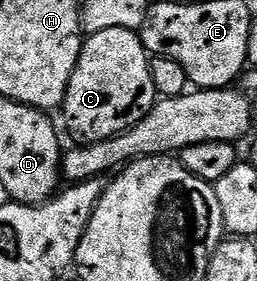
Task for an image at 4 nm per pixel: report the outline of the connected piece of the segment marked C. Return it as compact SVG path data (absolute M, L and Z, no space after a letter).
M126 28L103 29L82 42L81 56L71 73L63 104L74 144L88 145L122 135L153 108L159 96L155 81L151 81L150 58L140 34Z

